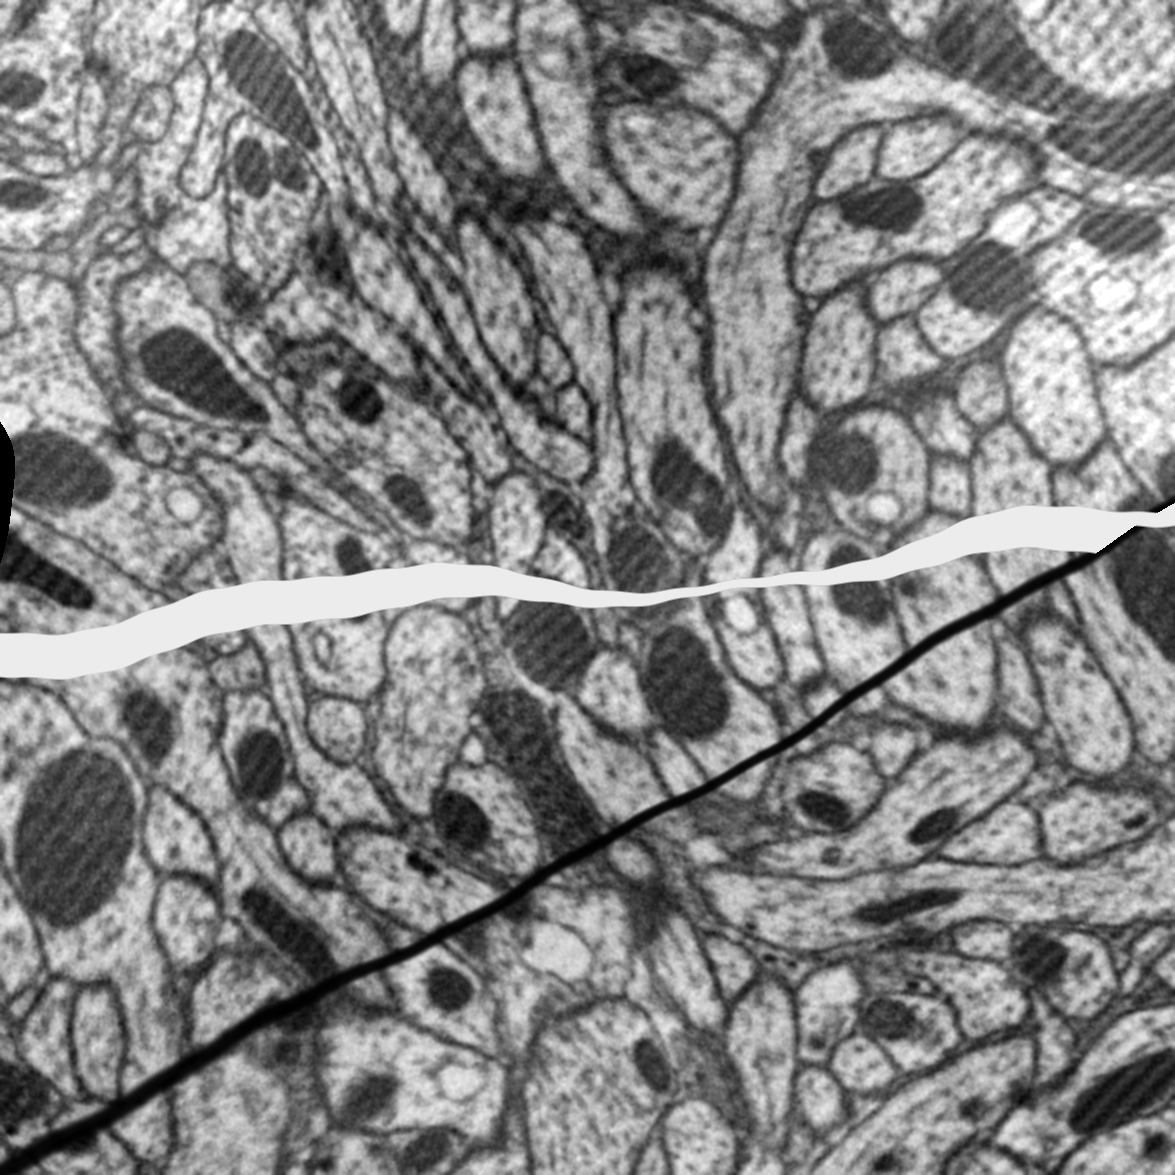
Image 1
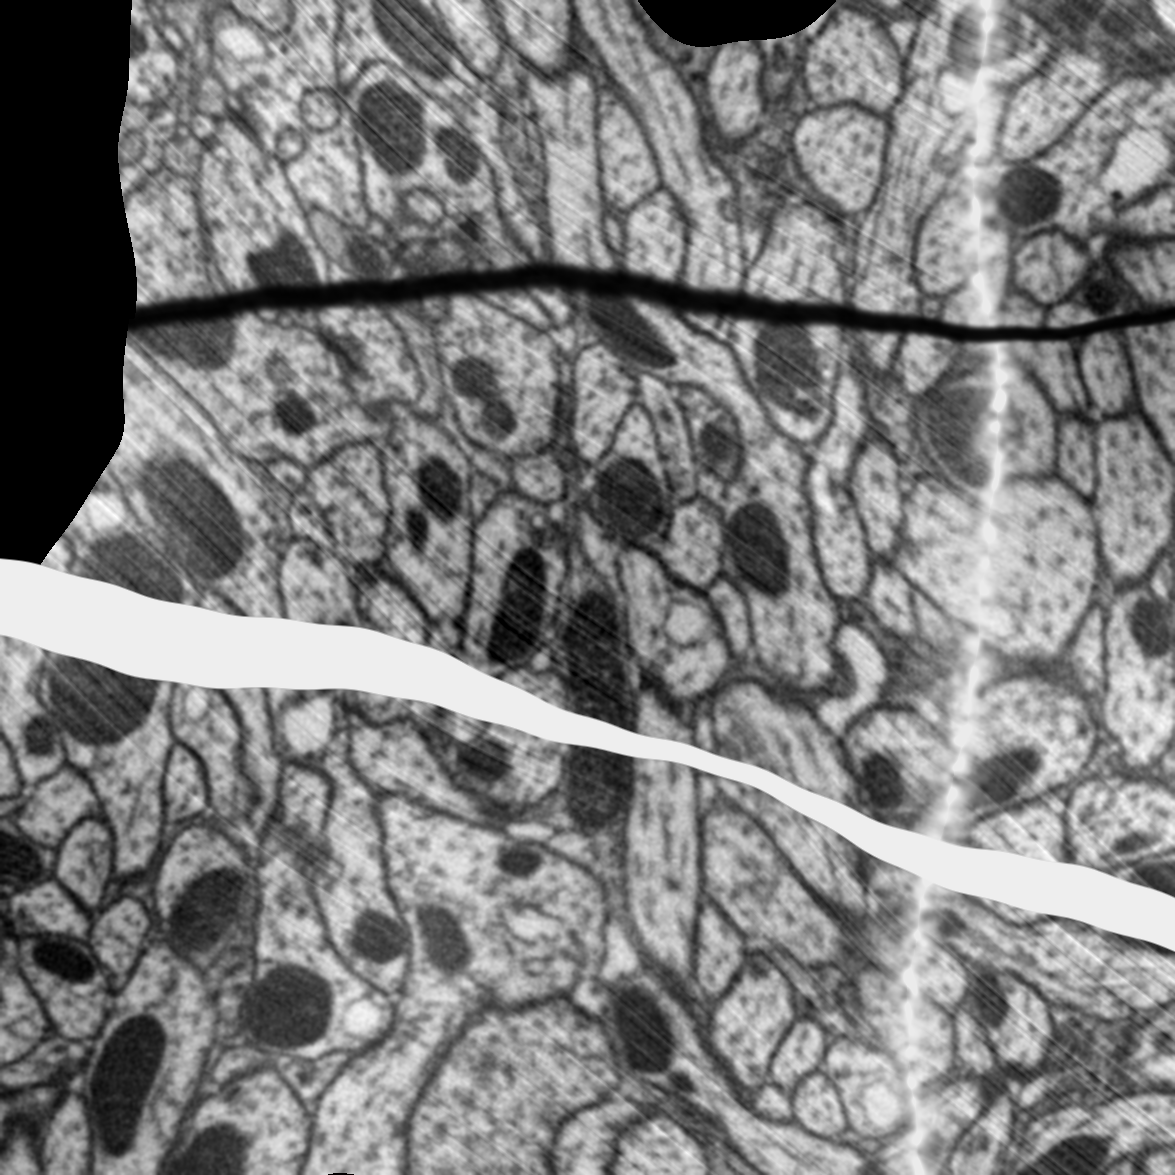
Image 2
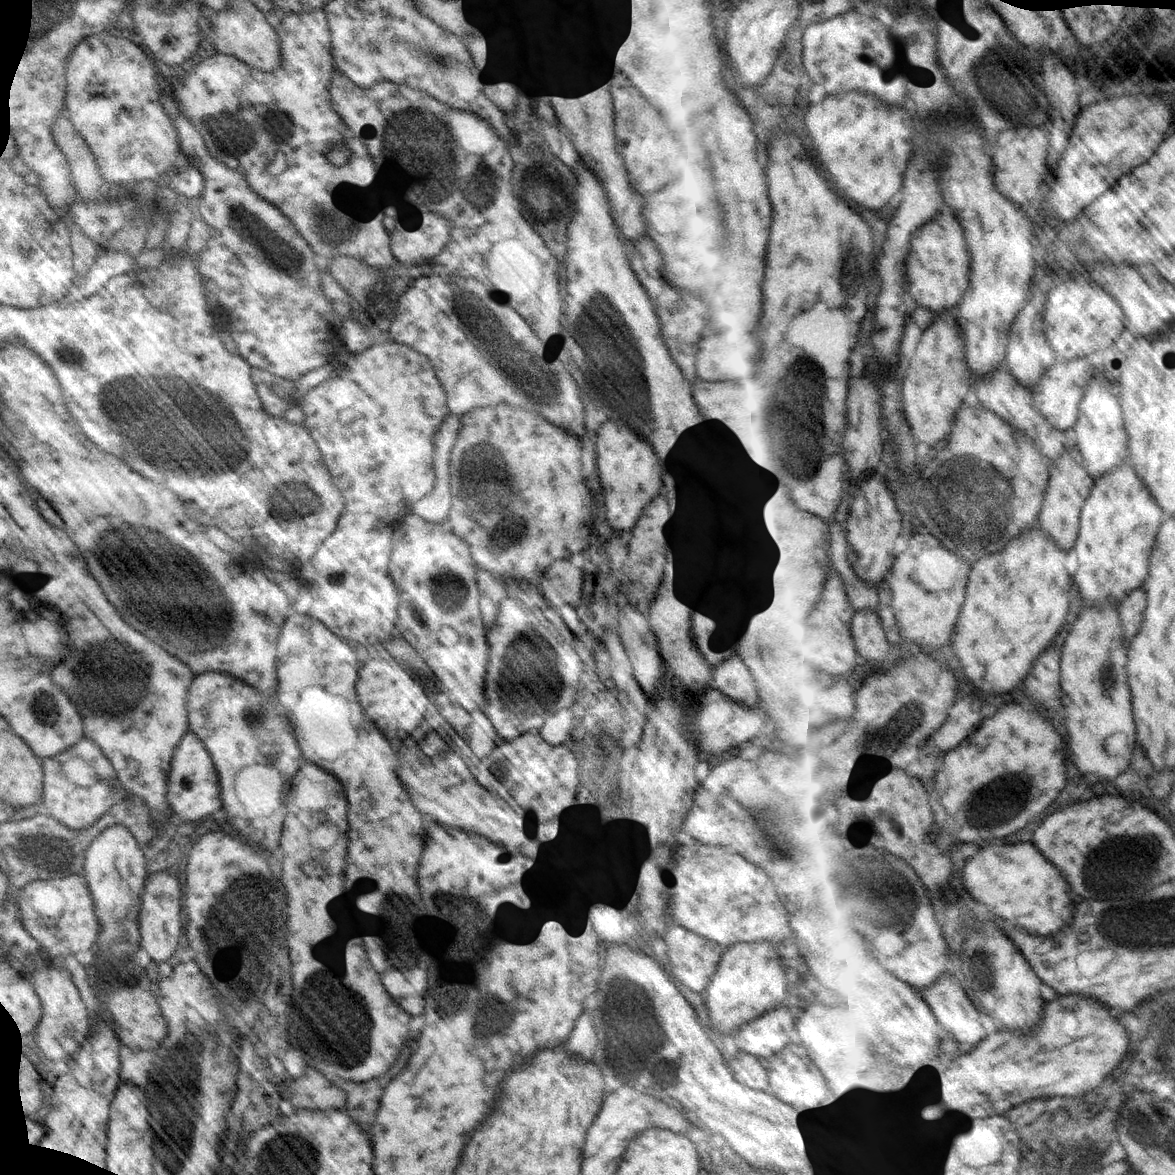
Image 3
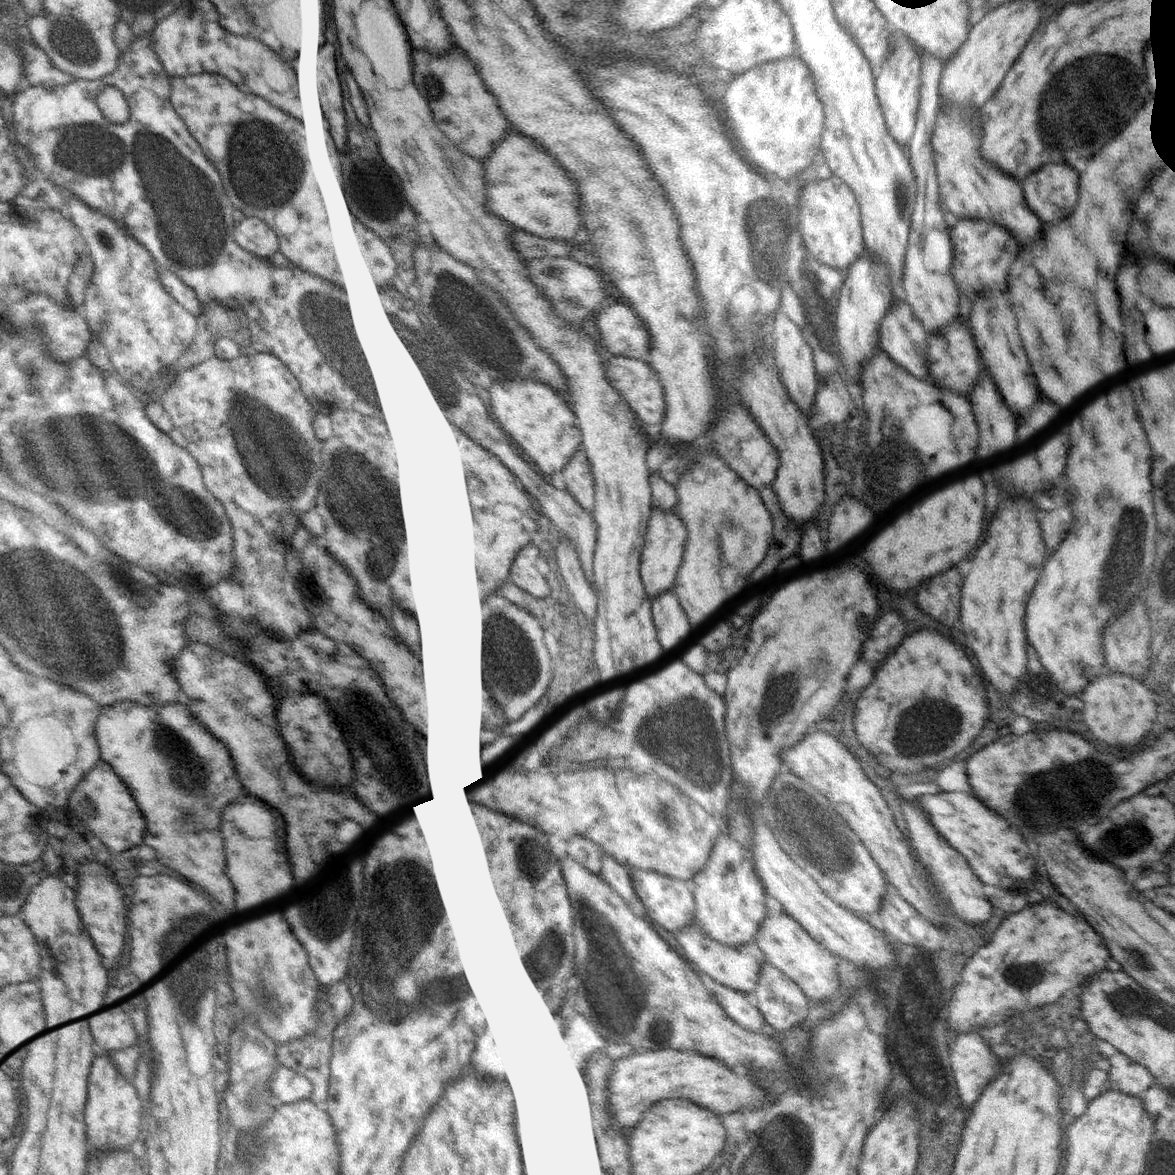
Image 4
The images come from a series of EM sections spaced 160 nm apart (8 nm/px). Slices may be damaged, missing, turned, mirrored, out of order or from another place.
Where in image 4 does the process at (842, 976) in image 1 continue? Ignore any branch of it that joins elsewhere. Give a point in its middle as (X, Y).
(739, 969)

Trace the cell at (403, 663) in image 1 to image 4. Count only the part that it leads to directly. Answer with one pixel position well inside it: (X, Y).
(510, 650)

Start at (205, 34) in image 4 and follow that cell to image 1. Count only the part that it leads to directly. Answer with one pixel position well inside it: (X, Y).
(240, 65)

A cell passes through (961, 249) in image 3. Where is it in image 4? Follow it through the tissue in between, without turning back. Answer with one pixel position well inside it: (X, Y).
(830, 217)

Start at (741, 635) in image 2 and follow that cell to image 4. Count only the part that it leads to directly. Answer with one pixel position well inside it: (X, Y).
(673, 628)

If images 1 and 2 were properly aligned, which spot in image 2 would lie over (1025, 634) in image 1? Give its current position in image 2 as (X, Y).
(1119, 640)

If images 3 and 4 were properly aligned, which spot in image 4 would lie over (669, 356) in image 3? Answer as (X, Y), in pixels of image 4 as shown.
(550, 333)

